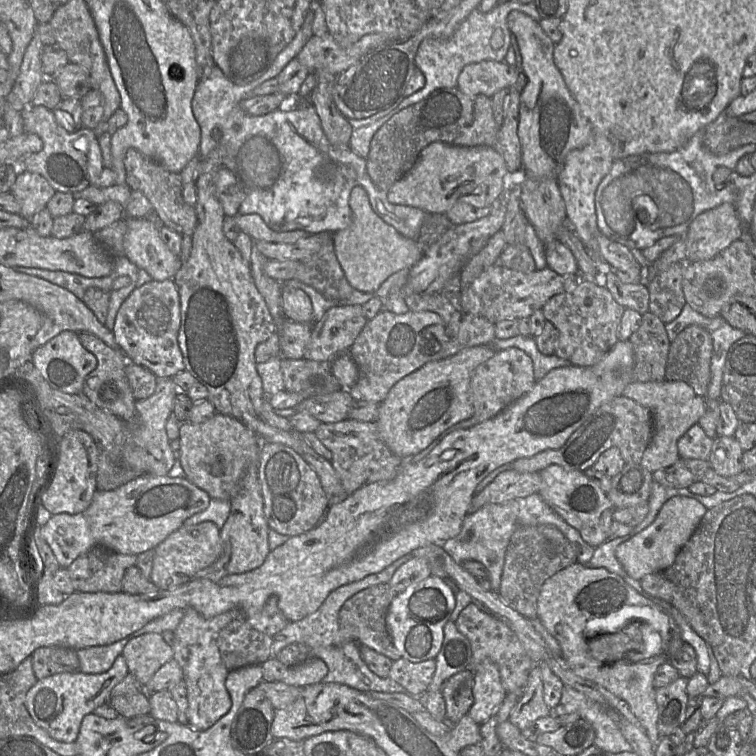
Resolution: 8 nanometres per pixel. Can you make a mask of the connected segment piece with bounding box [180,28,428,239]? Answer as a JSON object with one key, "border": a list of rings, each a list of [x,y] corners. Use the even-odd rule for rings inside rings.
{"border":[[[301,28],[270,68],[248,84],[232,83],[217,66],[206,78],[199,80],[192,99],[192,111],[201,129],[201,141],[198,155],[180,172],[182,187],[195,182],[200,160],[219,148],[223,166],[234,173],[245,192],[238,214],[258,214],[273,231],[304,230],[309,234],[328,231],[334,234],[347,228],[352,222],[350,193],[353,187],[361,186],[367,192],[373,211],[382,220],[404,237],[417,239],[428,213],[420,208],[390,203],[387,193],[377,188],[369,177],[365,158],[355,154],[350,146],[336,148],[330,144],[311,104],[288,111],[277,109],[263,116],[248,115],[240,107],[248,93],[266,80],[277,77],[308,40]],[[214,128],[222,131],[218,140],[212,135]],[[324,168],[330,171],[327,178],[321,173]]]}

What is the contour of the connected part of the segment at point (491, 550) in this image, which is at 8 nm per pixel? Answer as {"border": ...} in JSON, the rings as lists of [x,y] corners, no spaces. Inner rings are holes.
{"border":[[[487,504],[477,511],[468,513],[463,522],[463,532],[458,536],[448,539],[443,542],[443,549],[454,559],[458,564],[462,564],[467,560],[475,560],[482,563],[489,571],[489,581],[491,579],[490,574],[493,574],[494,569],[504,566],[504,546],[508,546],[511,534],[510,528],[515,521],[509,520],[509,513],[511,508],[504,507],[504,504]]]}

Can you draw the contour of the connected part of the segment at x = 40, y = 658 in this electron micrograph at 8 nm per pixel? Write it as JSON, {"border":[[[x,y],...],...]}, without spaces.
{"border":[[[40,647],[31,654],[33,672],[38,680],[59,674],[79,671],[79,659],[72,648]]]}

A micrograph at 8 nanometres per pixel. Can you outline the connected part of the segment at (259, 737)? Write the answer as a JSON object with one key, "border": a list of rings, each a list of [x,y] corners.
{"border":[[[259,686],[248,691],[232,721],[230,729],[232,746],[247,755],[260,753],[274,739],[271,734],[274,713],[275,708]]]}

